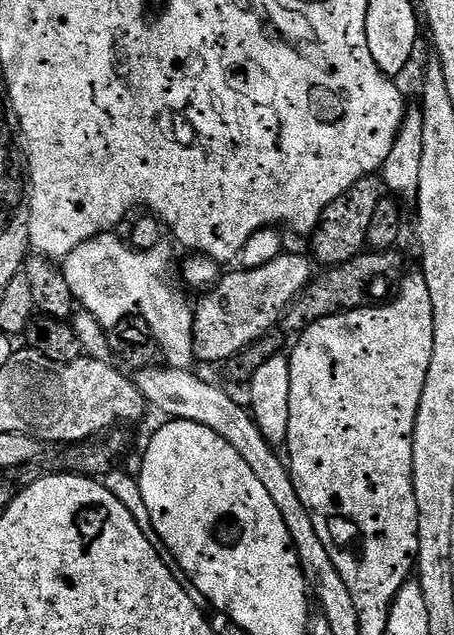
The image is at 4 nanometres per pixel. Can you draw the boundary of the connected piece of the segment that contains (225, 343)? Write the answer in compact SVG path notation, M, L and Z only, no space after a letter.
M282 252L262 268L233 269L233 274L225 273L215 286L199 295L200 303L195 303L192 316L192 340L201 363L227 363L253 342L259 342L287 314L293 300L314 278L314 262L307 253L288 253Z

